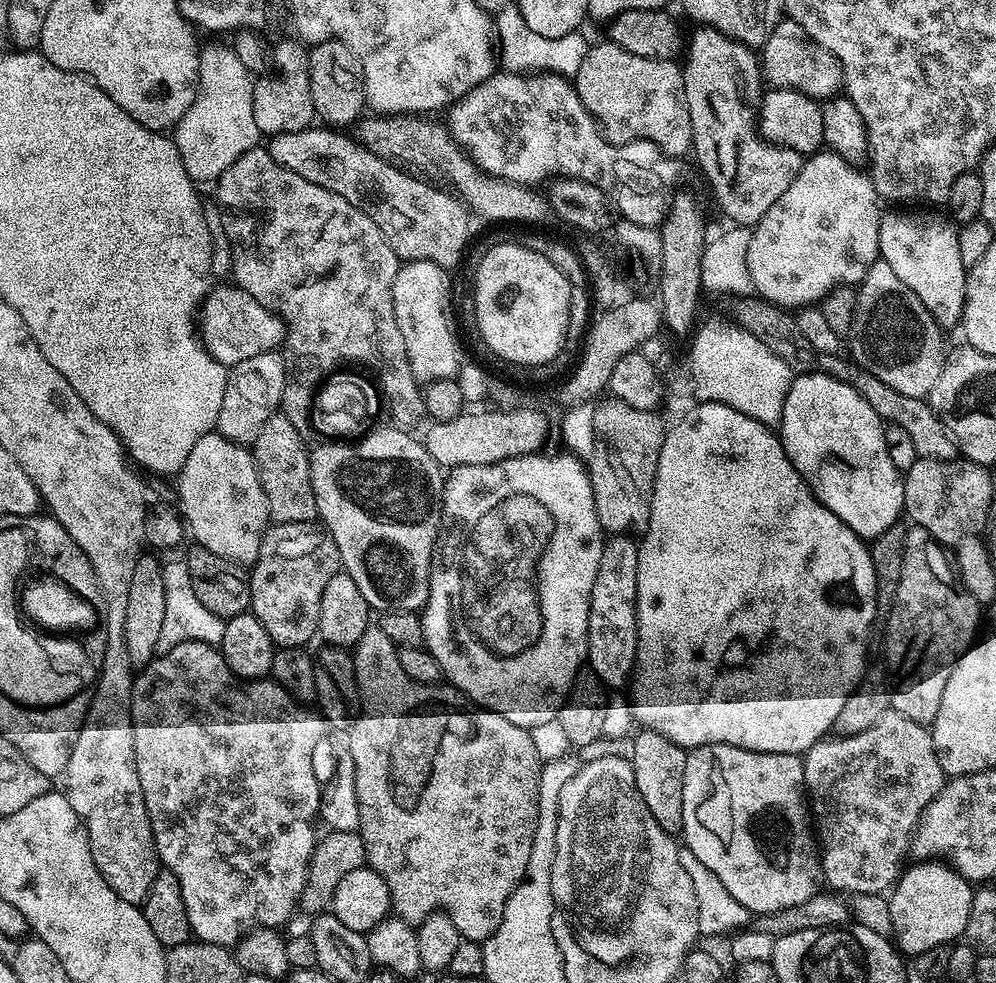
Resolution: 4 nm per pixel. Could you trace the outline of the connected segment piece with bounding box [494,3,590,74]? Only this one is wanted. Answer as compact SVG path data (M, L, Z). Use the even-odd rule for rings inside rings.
M515 3L495 13L494 32L498 37L499 63L501 60L507 71L519 74L574 74L578 66L582 66L582 58L590 47L589 41L584 41L580 34L562 38L542 38L542 34L534 34L534 30L526 26Z

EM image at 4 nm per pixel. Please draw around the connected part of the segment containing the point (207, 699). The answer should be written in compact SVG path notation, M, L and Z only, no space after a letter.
M182 642L174 646L174 650L153 655L141 668L144 669L141 672L139 669L132 681L132 733L138 782L142 786L142 798L146 802L146 814L154 834L156 855L161 865L178 878L192 936L201 944L221 944L231 949L258 928L283 929L283 924L291 918L292 911L296 906L298 908L305 895L311 858L318 841L318 833L312 823L317 823L320 814L322 780L316 777L316 747L326 729L324 717L319 711L311 712L308 709L311 707L294 699L271 678L241 680L230 670L219 647L206 642Z

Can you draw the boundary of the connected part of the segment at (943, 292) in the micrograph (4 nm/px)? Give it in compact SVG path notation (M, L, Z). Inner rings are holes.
M885 211L880 218L880 259L890 262L894 274L918 294L922 306L941 329L961 323L964 314L964 287L968 281L962 254L958 250L958 228L951 219L931 220L911 216L911 211Z

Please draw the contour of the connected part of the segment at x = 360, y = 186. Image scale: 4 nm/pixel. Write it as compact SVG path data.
M311 126L298 130L296 133L278 133L267 141L266 147L269 154L284 168L285 172L293 172L306 182L314 182L314 186L322 186L326 190L334 190L346 202L358 206L378 230L390 242L394 254L400 257L401 261L425 260L434 262L438 266L452 270L465 259L466 250L470 244L468 240L468 220L470 213L463 203L451 191L429 182L411 171L405 170L397 165L389 164L387 160L370 154L359 144L359 141L351 135L343 136L343 131L333 130L328 126Z

